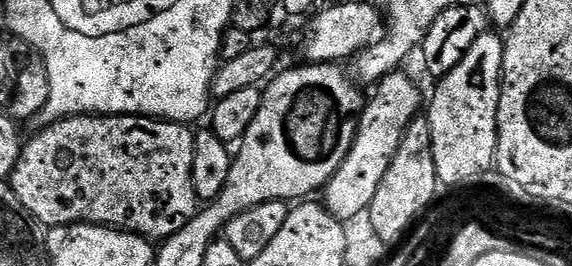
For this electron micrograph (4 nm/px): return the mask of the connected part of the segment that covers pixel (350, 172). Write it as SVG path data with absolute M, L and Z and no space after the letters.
M402 70L390 72L374 85L372 92L375 93L369 96L359 117L353 146L325 189L325 206L341 221L371 207L373 194L377 194L377 186L381 186L381 178L385 178L385 170L389 170L389 162L393 162L393 154L397 154L397 146L401 146L401 138L405 138L405 130L421 112L418 86Z

